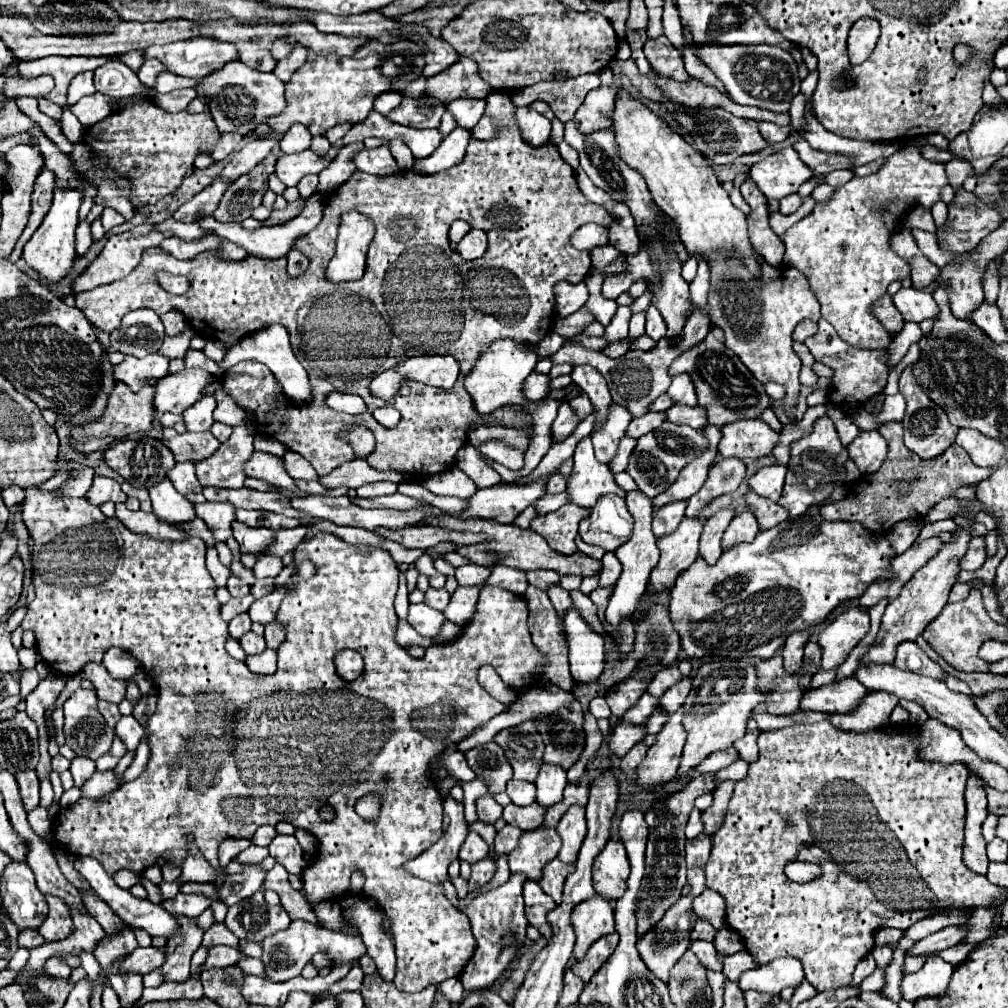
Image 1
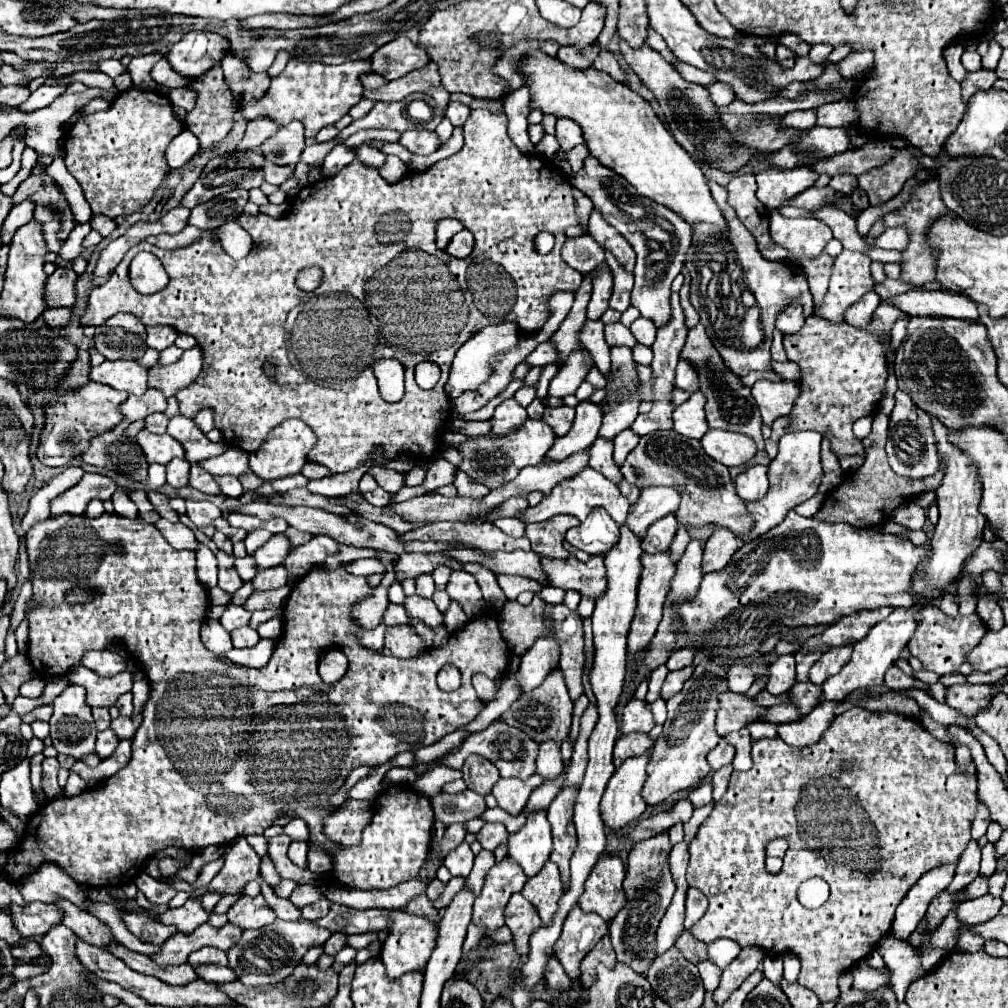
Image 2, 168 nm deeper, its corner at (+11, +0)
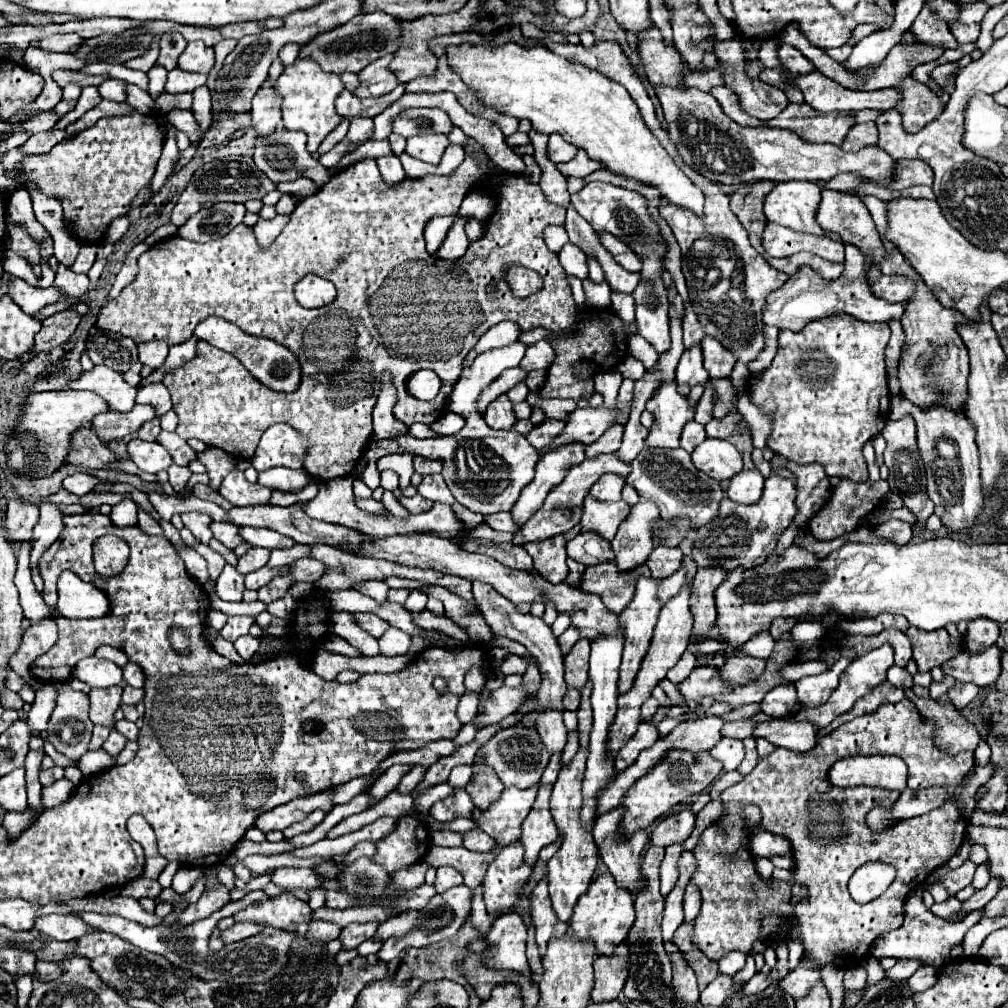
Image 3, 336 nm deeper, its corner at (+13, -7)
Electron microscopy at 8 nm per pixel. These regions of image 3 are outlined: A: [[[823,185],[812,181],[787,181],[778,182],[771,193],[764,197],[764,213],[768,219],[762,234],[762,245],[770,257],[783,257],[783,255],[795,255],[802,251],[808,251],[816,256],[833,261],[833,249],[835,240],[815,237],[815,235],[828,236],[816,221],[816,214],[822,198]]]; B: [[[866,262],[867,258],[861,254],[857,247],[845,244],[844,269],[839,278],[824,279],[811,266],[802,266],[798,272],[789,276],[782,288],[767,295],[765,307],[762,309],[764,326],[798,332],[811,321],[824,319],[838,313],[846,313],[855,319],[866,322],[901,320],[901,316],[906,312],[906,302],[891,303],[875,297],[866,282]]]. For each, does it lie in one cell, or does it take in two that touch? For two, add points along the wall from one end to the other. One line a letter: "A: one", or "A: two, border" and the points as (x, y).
A: two, border (768, 222), (777, 222), (799, 232), (814, 235)
B: one

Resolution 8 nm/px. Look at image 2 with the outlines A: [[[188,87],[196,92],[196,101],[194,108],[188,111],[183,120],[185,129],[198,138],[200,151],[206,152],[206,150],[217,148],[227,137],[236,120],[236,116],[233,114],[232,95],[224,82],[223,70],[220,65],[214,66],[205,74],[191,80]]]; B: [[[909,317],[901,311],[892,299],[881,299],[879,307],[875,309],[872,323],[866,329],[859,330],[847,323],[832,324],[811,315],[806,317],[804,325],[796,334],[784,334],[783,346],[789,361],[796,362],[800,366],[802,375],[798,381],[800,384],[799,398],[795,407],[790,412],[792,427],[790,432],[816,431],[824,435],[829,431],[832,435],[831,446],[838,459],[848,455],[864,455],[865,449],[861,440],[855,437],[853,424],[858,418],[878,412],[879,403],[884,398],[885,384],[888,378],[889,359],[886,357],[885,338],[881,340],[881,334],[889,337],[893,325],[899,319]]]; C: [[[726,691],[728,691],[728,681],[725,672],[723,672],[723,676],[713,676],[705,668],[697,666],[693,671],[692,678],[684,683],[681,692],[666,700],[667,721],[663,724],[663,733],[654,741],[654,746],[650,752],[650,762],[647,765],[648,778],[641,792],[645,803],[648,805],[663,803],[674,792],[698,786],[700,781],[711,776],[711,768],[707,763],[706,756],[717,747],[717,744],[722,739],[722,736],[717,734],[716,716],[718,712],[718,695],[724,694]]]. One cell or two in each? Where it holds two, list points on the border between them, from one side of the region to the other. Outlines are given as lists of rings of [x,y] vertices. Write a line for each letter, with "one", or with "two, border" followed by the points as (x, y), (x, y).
A: one
B: one
C: one

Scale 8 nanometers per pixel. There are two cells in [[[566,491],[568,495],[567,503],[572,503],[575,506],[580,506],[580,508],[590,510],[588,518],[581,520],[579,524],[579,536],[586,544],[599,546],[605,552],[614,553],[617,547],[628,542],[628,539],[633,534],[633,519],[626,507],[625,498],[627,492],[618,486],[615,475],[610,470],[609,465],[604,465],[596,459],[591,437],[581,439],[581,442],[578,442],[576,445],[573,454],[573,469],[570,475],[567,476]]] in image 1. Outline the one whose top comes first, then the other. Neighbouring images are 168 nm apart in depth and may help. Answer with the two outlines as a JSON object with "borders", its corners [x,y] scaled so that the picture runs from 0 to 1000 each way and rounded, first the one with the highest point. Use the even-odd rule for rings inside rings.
{"borders":[[[[586,434],[576,436],[576,438],[571,441],[568,450],[568,465],[565,471],[563,472],[562,487],[563,491],[563,499],[584,506],[589,504],[595,493],[603,490],[611,490],[611,492],[618,495],[622,492],[622,488],[613,482],[604,461],[599,461],[591,455]]],[[[603,490],[595,493],[589,504],[584,507],[584,512],[580,516],[576,516],[574,520],[574,532],[587,542],[594,542],[600,548],[608,548],[612,543],[623,538],[628,530],[628,515],[621,503],[620,495],[611,492],[611,490]]]]}

